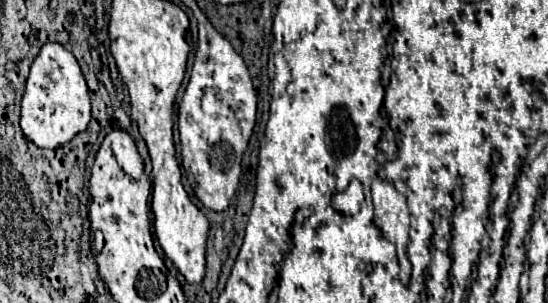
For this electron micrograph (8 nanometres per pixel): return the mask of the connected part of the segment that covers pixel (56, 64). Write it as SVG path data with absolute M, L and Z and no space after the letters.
M46 42L30 66L22 100L20 126L24 136L40 148L58 148L70 142L90 122L90 92L72 52L58 42Z

